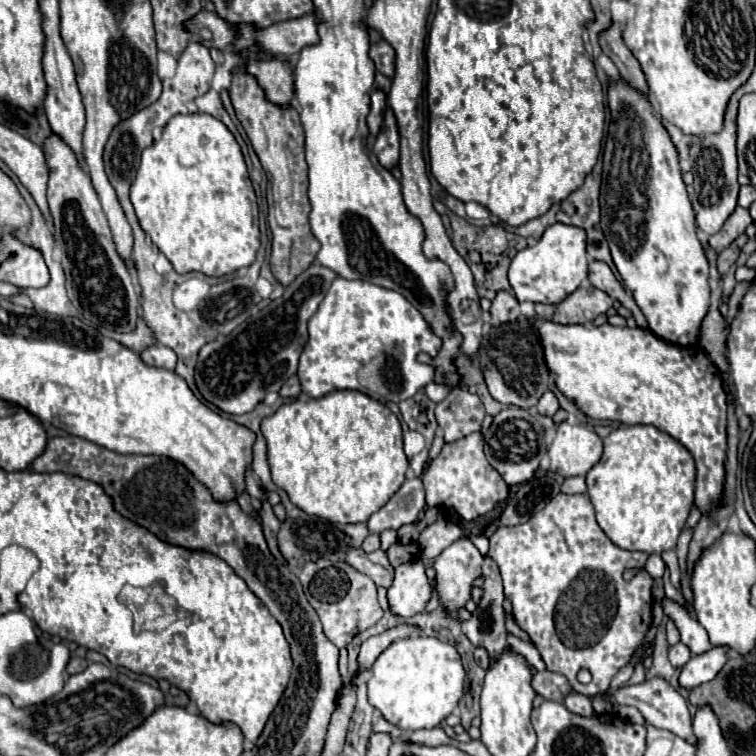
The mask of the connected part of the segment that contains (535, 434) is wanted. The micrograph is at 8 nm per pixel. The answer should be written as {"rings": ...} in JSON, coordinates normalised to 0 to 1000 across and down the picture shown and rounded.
{"rings":[[[669,538],[653,549],[648,567],[640,573],[640,599],[646,612],[664,628],[672,642],[685,642],[698,636],[712,620],[717,604],[722,602],[722,583],[717,562],[688,538]]]}

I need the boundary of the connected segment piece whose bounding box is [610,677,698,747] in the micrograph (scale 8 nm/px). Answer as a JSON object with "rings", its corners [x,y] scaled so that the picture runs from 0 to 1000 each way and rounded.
{"rings":[[[862,896],[862,898],[854,898],[852,903],[847,906],[833,906],[833,909],[823,909],[812,917],[807,917],[807,930],[812,933],[836,933],[841,935],[854,956],[870,962],[870,964],[881,964],[886,970],[892,970],[894,975],[899,978],[907,978],[913,985],[923,985],[923,978],[915,967],[915,948],[913,948],[913,940],[910,940],[910,933],[907,933],[907,925],[876,896]]]}

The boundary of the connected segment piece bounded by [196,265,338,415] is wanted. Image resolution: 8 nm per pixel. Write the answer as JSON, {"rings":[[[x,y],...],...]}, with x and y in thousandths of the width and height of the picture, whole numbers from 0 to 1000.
{"rings":[[[410,351],[378,380],[370,396],[362,396],[304,443],[272,454],[259,483],[259,509],[267,525],[304,549],[323,549],[349,530],[354,520],[368,520],[378,501],[392,493],[394,472],[407,451],[407,422],[418,414],[444,366],[442,358],[426,351]]]}

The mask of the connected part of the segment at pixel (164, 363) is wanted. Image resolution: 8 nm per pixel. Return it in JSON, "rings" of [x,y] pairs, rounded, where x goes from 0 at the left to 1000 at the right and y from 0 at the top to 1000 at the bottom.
{"rings":[[[217,456],[193,459],[185,467],[185,475],[198,485],[212,485],[212,488],[225,488],[225,491],[233,485],[233,467]]]}

